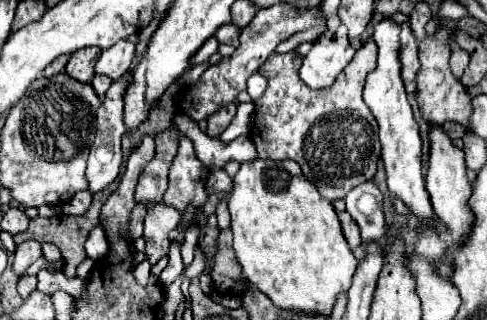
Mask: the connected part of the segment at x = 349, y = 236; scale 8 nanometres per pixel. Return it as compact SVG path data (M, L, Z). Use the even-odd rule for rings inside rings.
M344 210L344 212L338 212L338 218L340 218L340 222L342 222L342 232L344 232L346 240L348 240L350 248L354 250L354 248L362 242L362 238L360 238L360 228L358 228L358 224L352 220L352 216L350 216L346 210Z

